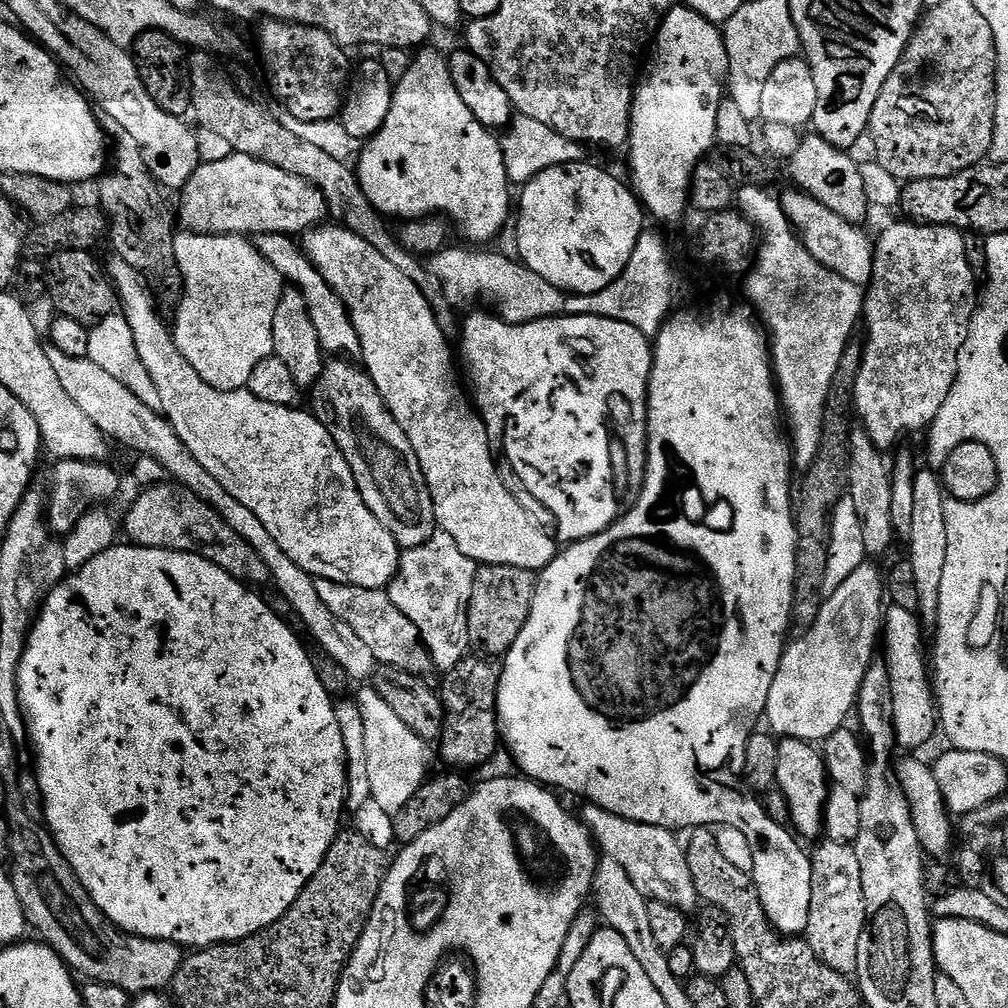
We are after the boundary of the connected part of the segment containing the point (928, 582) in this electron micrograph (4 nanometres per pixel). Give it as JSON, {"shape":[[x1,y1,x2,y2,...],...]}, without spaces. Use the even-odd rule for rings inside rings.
{"shape":[[928,470,917,471,913,484,912,529,910,538,906,542,906,548,908,548,906,560,914,573,914,582,917,583,918,618,923,627,934,628,939,624,938,599,942,588,943,567,946,566,947,557,946,493,939,475]]}

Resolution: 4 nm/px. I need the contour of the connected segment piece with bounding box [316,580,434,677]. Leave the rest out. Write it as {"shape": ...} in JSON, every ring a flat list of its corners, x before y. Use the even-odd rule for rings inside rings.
{"shape":[[316,580,318,595,326,604,331,614,346,622,370,646,377,665,385,668,397,668,403,672,409,672,415,676,427,677,428,671,433,671,434,665,428,647,421,642,418,630,398,606,389,598,387,591,379,588,363,588,362,586,350,586,342,582,330,582,329,580]]}

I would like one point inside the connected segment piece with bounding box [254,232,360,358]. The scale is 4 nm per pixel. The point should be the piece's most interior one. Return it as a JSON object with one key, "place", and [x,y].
{"place":[330,316]}

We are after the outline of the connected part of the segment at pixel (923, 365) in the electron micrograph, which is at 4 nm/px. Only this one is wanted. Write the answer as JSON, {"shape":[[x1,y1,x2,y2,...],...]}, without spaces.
{"shape":[[903,223,890,225,881,234,880,240,878,236,874,244,872,280,866,286,864,311,862,313,863,327,868,327,868,340,866,339,864,344,864,360,860,364,856,385,852,391,855,415,858,420,858,415,860,415,861,421,859,420,859,423,881,450,888,450,888,448,894,447,903,436,908,436,911,432,921,431,920,433,923,433,925,429,932,425,938,410,942,410,942,402,946,402,946,398,954,386,954,378,958,374,958,354,966,342,968,328,972,325,972,316,976,313,978,307,978,288,976,292,978,277,971,270,970,264,966,260,966,249,963,246,964,233,955,228,943,228,940,224]]}

